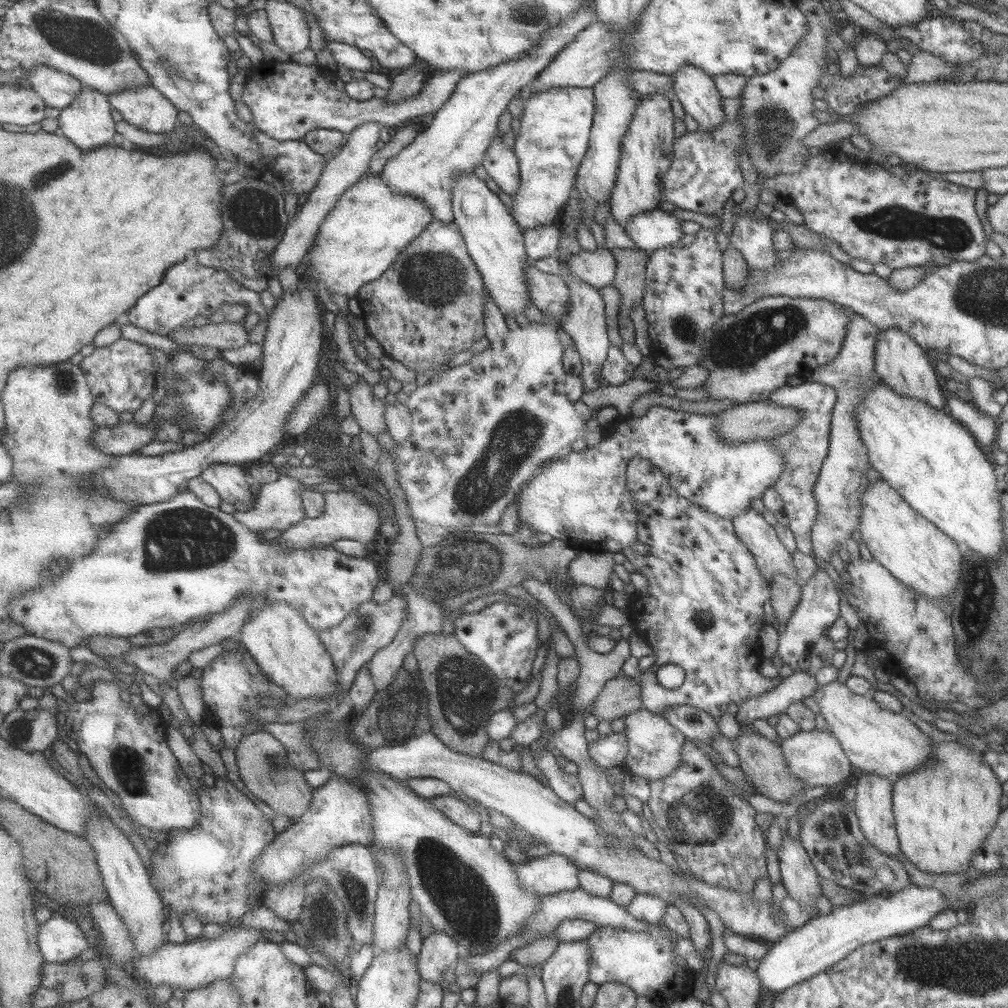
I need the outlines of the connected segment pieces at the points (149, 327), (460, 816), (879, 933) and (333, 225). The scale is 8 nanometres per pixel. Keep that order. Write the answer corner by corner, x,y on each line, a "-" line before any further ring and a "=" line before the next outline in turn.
183,260
167,268
163,283
140,297
137,305
126,315
126,319
145,331
170,336
175,330
183,328
187,320
193,320
197,316
208,319
209,315
225,304
243,304
253,313
268,315
260,293
247,288
239,280
233,280
227,270
217,270
201,264
200,261
195,264
191,260
=
455,794
436,797
431,800
437,809
449,816
457,825
467,828
471,832
478,833
484,825
478,812
455,796
=
912,884
891,892
888,897
875,894
861,902
838,905
828,914
811,918
800,928
785,932
777,942
769,944
763,959
753,964
754,971
763,990
784,993
794,984
828,970
861,945
895,938
896,935
924,927
940,911
950,909
949,903
937,889
=
380,175
364,176
355,186
346,190
335,208
329,213
321,225
317,241
312,246
312,277
323,283
328,291
347,297
354,304
360,294
361,287
381,278
399,260
400,254
415,240
435,219
431,208
415,196
401,194
393,190

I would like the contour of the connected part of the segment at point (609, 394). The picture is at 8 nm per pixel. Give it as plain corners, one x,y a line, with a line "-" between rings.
633,379
627,380
621,384
599,386
593,391
584,392
581,395
581,402
586,404
593,414
596,414
599,408
603,406
612,406
618,414
618,418
626,418
630,416
631,403
643,393
653,391
656,386
662,384
647,380

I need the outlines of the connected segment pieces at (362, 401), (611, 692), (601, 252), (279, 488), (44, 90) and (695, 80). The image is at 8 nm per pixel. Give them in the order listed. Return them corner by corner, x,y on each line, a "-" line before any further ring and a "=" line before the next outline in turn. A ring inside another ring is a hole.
358,377
358,383
355,383
349,389
352,414
355,416
361,430
369,433
375,439
379,433
388,431
387,404
384,399
375,396
373,385
=
620,672
605,682
589,713
596,716
597,720
611,722
639,708
642,708
640,680
=
597,247
593,251
579,249
569,257
571,275
591,287
600,289
609,286
615,278
615,258
608,248
=
284,473
275,482
270,482
261,486
257,502
246,509
240,507
234,511
235,518
249,526
253,532
265,532
265,530
282,530
295,526
307,517
303,508
303,493
305,485
295,478
=
47,65
35,67
29,79
41,99
60,111
71,107
83,89
81,80
76,76
=
687,64
670,76
673,96
677,97
684,112
697,122
697,128
713,129
723,123
722,97
717,93
712,77
703,69

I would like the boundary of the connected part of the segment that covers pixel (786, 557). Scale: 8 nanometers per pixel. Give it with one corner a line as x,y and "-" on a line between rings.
747,507
731,521
737,538
753,555
764,580
770,583
775,574
781,574
797,581
797,570
790,552
781,544
774,527
765,522
761,514

